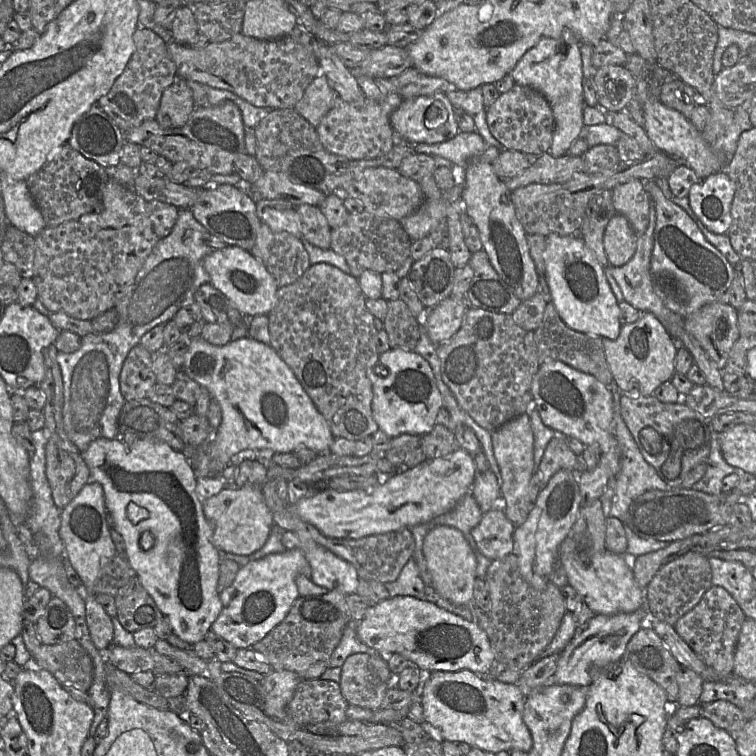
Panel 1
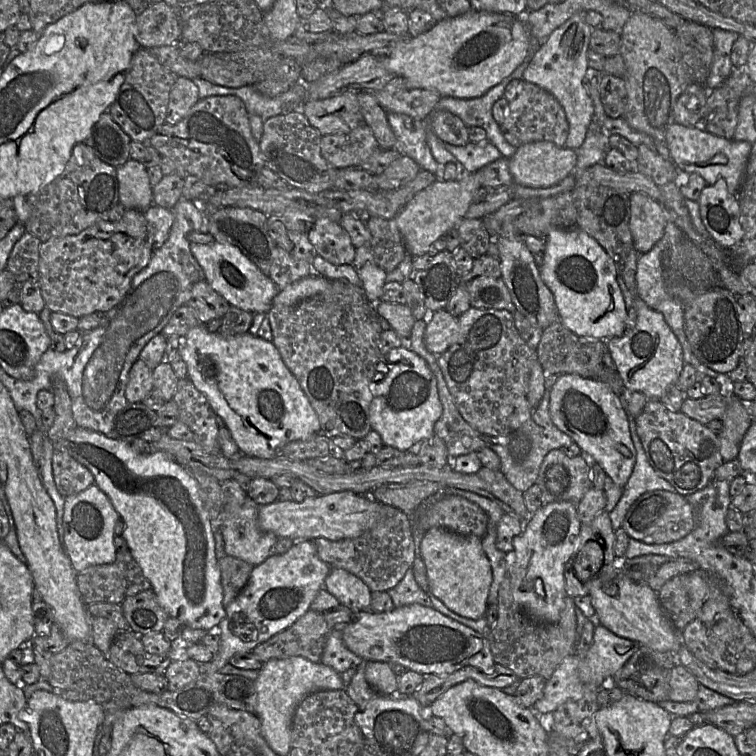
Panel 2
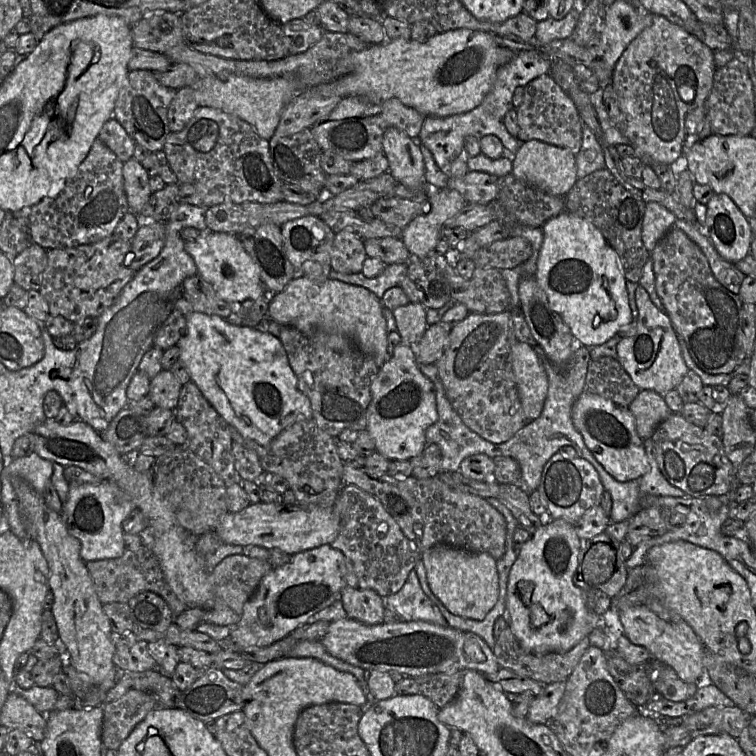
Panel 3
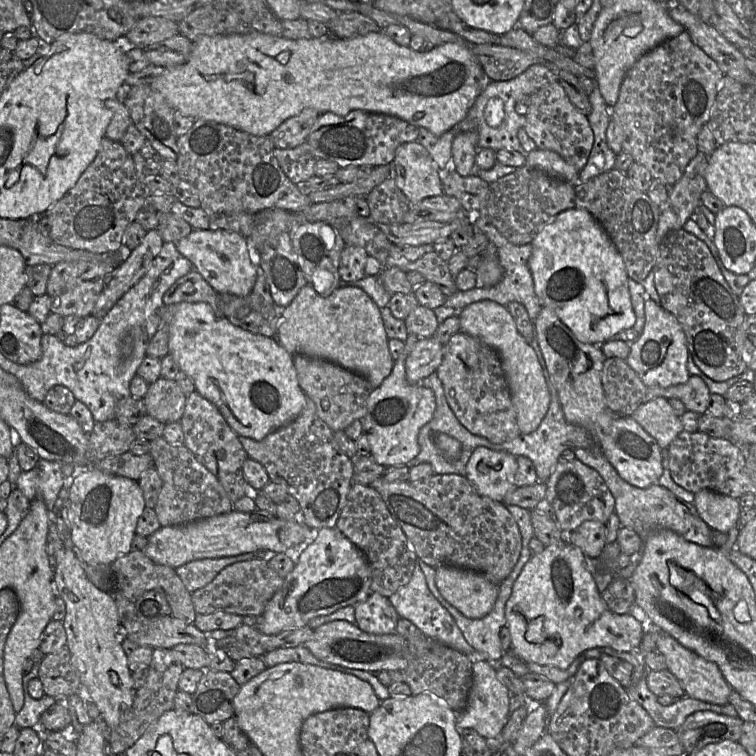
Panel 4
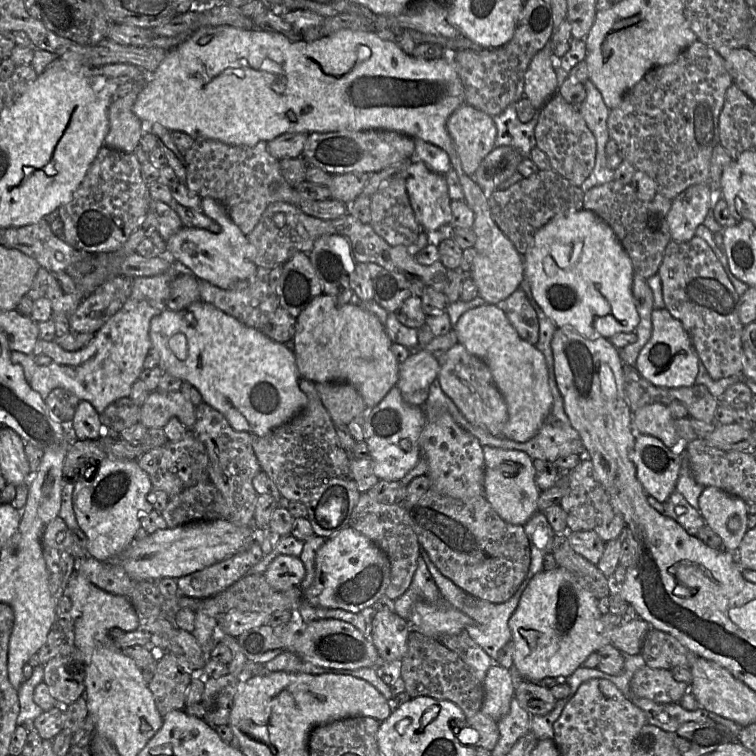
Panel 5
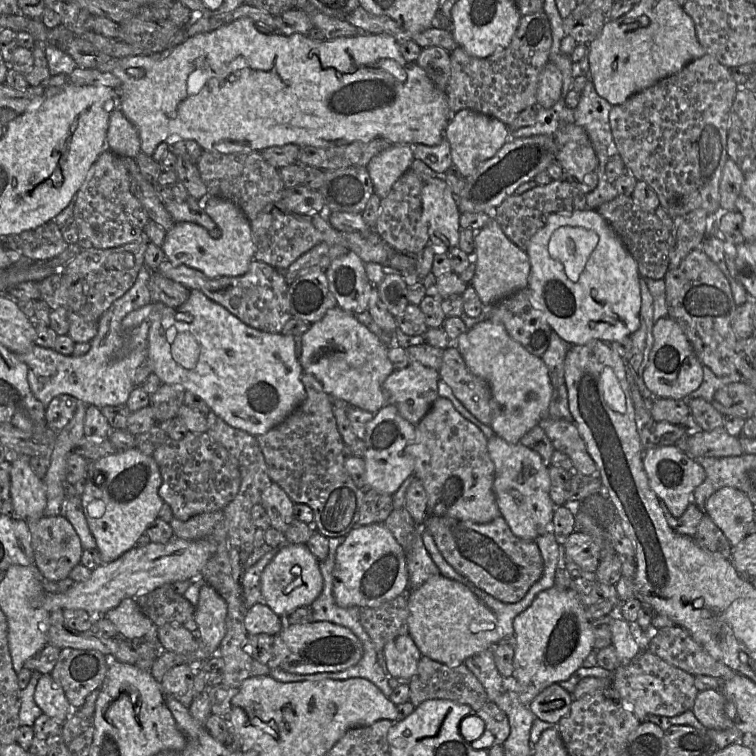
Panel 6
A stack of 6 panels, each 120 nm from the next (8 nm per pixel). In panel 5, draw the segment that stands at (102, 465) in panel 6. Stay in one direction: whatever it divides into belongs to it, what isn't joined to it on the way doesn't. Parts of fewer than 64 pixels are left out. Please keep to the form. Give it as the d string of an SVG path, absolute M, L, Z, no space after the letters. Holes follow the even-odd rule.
M106 458L82 477L74 480L74 512L87 539L88 556L100 561L114 561L135 540L141 518L154 510L149 502L152 483L137 460Z

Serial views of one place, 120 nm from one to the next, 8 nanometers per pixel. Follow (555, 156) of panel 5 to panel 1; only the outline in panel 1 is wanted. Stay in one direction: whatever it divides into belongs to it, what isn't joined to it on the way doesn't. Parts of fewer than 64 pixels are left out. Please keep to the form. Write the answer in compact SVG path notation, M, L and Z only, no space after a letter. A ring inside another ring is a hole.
M515 84L486 108L486 120L491 134L504 149L517 150L531 158L549 153L555 128L554 114L548 100L536 89Z

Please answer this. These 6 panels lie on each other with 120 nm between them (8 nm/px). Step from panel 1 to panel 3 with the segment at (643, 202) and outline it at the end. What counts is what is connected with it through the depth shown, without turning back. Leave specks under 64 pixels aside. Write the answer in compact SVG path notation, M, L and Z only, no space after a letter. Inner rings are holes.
M657 202L646 203L642 226L642 241L651 252L660 239L674 227L676 216Z

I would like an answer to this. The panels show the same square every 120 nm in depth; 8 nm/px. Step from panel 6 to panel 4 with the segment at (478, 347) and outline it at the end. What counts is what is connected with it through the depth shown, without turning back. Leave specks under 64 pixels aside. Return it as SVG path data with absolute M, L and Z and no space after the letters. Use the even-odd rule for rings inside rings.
M485 300L473 303L461 312L459 319L460 331L478 339L499 354L516 409L520 434L534 432L541 424L550 404L549 389L535 350L518 332L507 308L496 302Z

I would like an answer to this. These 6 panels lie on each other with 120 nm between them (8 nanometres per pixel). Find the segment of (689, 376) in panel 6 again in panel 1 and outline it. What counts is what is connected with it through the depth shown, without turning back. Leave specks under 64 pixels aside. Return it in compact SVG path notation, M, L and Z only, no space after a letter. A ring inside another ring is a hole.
M618 213L610 219L604 231L603 241L611 266L623 266L634 256L637 236L624 215ZM642 312L636 322L622 325L616 340L603 337L602 342L613 379L621 391L627 391L622 395L631 398L652 396L658 386L671 381L676 373L675 359L681 346L651 312Z

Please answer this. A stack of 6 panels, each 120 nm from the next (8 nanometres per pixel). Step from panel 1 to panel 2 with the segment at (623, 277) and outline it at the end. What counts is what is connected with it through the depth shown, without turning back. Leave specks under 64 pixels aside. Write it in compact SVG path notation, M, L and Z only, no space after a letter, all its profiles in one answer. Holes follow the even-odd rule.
M662 238L653 246L651 250L639 255L636 269L637 296L646 302L650 308L663 314L666 323L677 337L681 345L684 363L693 366L700 376L710 376L715 378L721 386L720 394L728 397L729 395L733 394L731 391L732 381L728 375L717 373L716 371L713 371L712 369L702 364L691 349L685 333L684 308L681 301L673 296L667 287L664 278L663 260L664 246Z

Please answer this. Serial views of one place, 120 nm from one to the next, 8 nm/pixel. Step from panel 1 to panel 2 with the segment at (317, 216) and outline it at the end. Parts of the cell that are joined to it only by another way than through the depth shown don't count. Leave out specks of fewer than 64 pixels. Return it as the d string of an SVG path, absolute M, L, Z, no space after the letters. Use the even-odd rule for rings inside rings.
M317 218L308 237L318 255L328 262L334 265L352 265L356 247L339 223L328 218Z

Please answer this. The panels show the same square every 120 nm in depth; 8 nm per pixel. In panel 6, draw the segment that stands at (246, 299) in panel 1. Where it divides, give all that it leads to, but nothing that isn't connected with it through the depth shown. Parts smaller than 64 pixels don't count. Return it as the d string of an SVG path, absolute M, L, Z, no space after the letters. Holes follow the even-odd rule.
M207 197L202 202L205 212L221 230L221 237L213 239L208 230L193 222L176 222L166 232L162 249L174 266L193 268L209 279L242 276L248 269L255 254L251 222L232 201L220 197Z

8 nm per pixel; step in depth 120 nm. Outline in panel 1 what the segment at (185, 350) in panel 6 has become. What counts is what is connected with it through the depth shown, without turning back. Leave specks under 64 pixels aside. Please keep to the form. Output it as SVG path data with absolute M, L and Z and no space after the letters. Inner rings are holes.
M248 336L229 341L224 346L209 344L201 337L192 338L184 355L182 370L204 387L221 409L221 423L205 441L207 455L216 461L215 476L229 465L233 455L243 450L269 450L273 453L293 453L298 448L307 448L317 454L330 452L334 440L329 426L318 412L312 400L298 382L292 370L277 352Z

